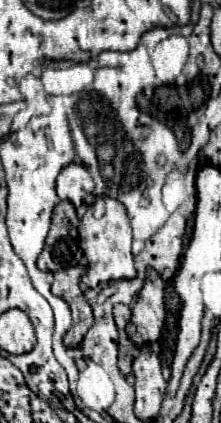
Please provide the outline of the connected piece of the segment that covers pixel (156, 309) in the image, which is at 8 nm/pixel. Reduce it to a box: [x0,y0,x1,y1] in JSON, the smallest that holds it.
[126,269,164,345]

